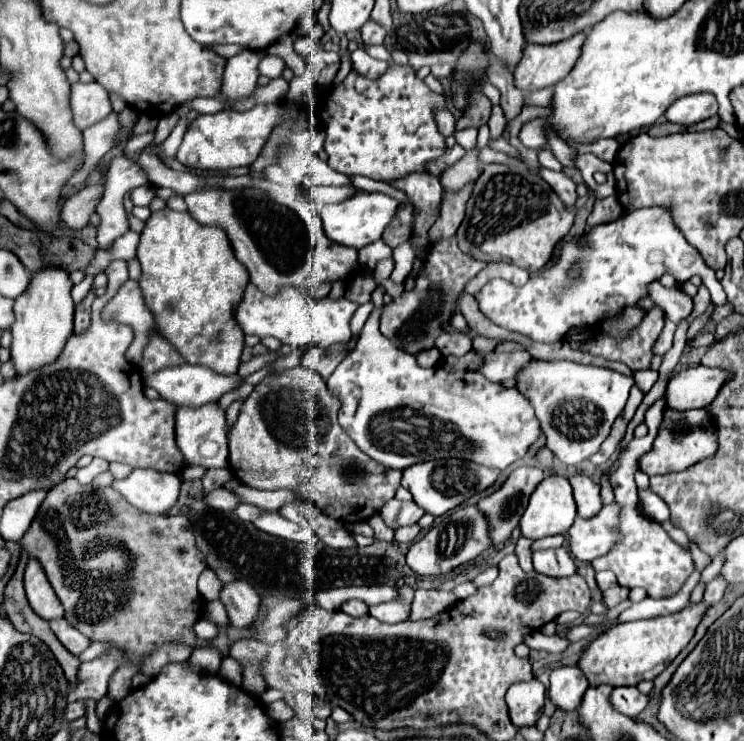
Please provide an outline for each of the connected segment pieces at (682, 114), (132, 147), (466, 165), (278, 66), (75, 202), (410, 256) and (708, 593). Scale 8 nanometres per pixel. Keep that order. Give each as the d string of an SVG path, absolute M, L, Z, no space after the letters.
M709 92L689 94L689 98L681 98L681 102L675 102L665 112L669 122L677 122L681 126L689 126L713 118L715 114L717 114L717 100Z
M155 130L139 136L131 136L131 138L127 140L127 144L125 144L125 154L131 156L131 154L139 152L141 148L145 148L152 142L154 136Z
M467 152L455 166L447 168L441 176L441 184L445 192L455 192L463 188L467 182L473 182L479 176L477 170L477 152Z
M267 54L259 64L259 74L267 76L267 78L277 78L277 76L281 76L283 68L285 68L285 62L279 56Z
M103 184L87 186L87 188L81 188L77 194L69 196L69 198L63 202L61 220L65 222L67 228L71 228L71 230L81 230L83 226L87 226L89 216L95 212L97 202L101 200L101 198L99 198L99 196L101 196L101 190L103 190Z
M405 242L403 246L395 248L393 250L393 258L395 258L395 270L393 270L391 278L393 278L393 282L401 284L407 278L407 274L411 272L411 266L413 266L413 260L415 260L411 242Z
M717 576L715 580L711 580L711 582L707 584L707 590L705 590L705 596L703 596L703 600L705 600L709 606L717 604L717 602L723 598L723 592L725 592L725 588L727 588L727 582L725 582L725 578L723 578L723 576Z

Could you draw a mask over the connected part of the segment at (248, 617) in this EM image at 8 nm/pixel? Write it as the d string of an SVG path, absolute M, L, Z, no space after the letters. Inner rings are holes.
M243 580L225 584L219 598L229 614L229 620L235 628L249 628L259 614L259 594Z

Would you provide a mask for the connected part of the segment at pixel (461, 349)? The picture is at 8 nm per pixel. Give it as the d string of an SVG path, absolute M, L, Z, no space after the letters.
M443 334L437 338L437 348L441 354L453 354L453 356L465 356L471 350L471 340L465 336L453 336Z

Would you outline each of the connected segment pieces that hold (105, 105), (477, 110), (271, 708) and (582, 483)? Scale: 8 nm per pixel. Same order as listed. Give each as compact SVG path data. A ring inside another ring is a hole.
M97 82L91 84L73 84L71 86L71 110L73 120L79 130L85 130L103 118L107 118L113 108L109 102L109 94Z
M475 94L473 102L469 104L469 110L465 110L465 114L457 120L457 130L469 128L469 126L479 128L481 124L487 124L489 114L491 114L491 102L489 102L489 98L483 96L483 94Z
M283 700L267 704L265 710L267 710L267 714L269 714L273 720L277 720L277 722L285 722L285 720L293 718L293 710L289 710L289 706L287 706Z
M577 474L571 480L573 486L573 496L575 496L575 504L577 504L577 516L589 520L593 516L597 516L603 508L603 500L601 500L601 486L595 484L593 480L589 480L583 474Z

